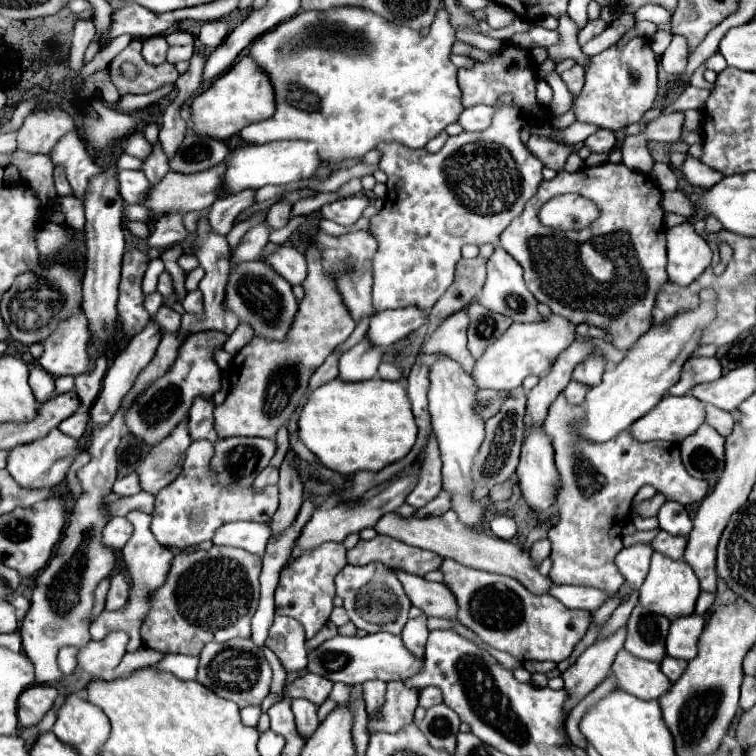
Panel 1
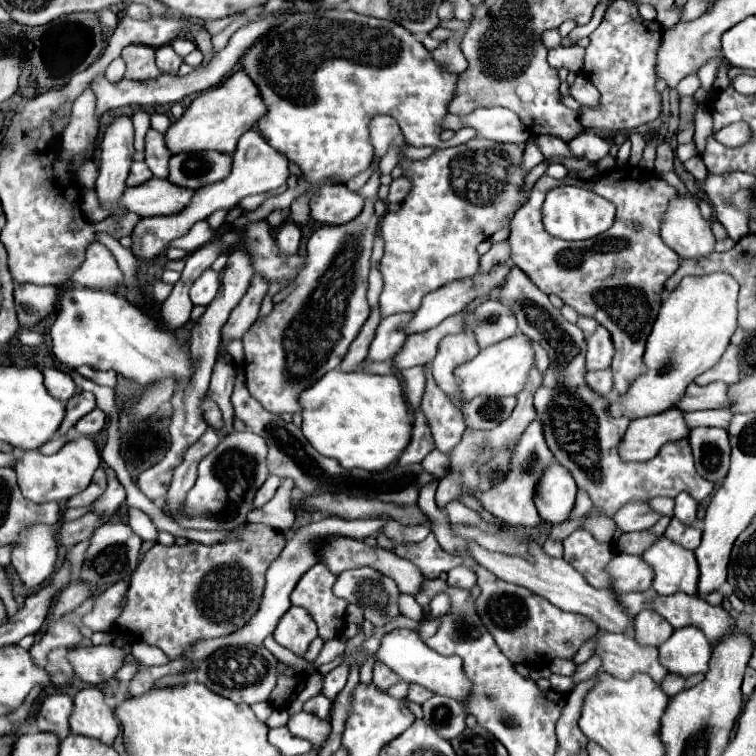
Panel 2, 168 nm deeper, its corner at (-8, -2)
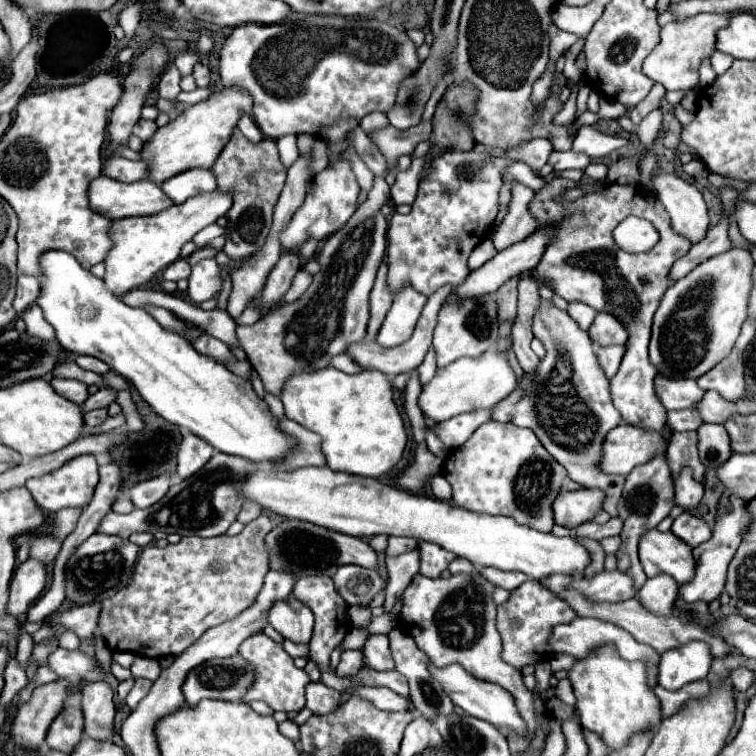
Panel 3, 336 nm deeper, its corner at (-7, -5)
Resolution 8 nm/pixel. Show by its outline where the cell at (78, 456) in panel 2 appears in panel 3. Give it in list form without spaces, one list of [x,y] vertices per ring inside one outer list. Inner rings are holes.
[[[83,455],[83,457],[75,457],[73,461],[67,461],[63,467],[59,467],[57,471],[49,473],[45,477],[29,479],[25,487],[31,491],[35,503],[43,511],[57,513],[59,509],[65,509],[65,507],[85,507],[85,505],[89,505],[97,483],[99,483],[97,461],[95,461],[93,455]]]

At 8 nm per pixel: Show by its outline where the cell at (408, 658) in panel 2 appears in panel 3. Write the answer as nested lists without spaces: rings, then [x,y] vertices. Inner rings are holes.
[[[429,663],[429,671],[443,685],[443,689],[451,697],[451,701],[455,705],[459,705],[467,715],[483,719],[483,721],[495,725],[501,733],[509,733],[509,731],[511,733],[525,733],[525,721],[521,721],[521,715],[517,715],[513,695],[509,695],[507,689],[501,689],[501,685],[481,681],[481,679],[469,675],[461,665],[447,665],[447,667],[439,669],[433,663]]]

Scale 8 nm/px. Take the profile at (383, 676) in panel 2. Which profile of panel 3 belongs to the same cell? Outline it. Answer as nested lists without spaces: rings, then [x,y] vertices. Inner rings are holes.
[[[371,635],[363,647],[363,653],[365,653],[369,667],[373,667],[377,671],[395,669],[395,661],[393,661],[391,651],[389,651],[387,635]]]

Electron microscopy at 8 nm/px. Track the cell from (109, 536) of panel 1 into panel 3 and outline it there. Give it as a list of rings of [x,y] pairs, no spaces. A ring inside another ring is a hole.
[[[93,533],[91,537],[87,537],[77,547],[77,553],[73,553],[73,557],[65,565],[67,599],[71,603],[83,605],[83,603],[101,603],[103,599],[113,597],[119,589],[123,589],[129,583],[139,551],[141,549],[137,545],[117,535]]]

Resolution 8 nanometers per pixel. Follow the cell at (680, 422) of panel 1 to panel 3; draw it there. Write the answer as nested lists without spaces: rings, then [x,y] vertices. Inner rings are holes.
[[[623,423],[607,433],[599,469],[609,475],[625,477],[637,465],[647,463],[655,453],[663,451],[665,445],[667,441],[659,433]]]

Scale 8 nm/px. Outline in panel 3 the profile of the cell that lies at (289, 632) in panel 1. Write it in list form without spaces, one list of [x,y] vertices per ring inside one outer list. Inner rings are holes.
[[[289,595],[285,601],[275,601],[269,609],[267,621],[285,637],[295,643],[307,643],[313,631],[313,613],[307,605]]]

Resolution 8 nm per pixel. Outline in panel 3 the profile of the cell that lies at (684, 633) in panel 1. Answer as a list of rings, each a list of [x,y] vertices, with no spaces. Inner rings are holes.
[[[691,641],[679,649],[671,649],[661,655],[659,665],[659,685],[677,691],[687,683],[705,679],[711,667],[709,647],[701,641]]]

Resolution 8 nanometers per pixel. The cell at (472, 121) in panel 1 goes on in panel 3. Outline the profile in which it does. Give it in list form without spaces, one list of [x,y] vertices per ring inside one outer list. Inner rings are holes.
[[[421,121],[413,129],[395,129],[387,125],[385,129],[377,129],[369,133],[369,139],[379,147],[385,155],[389,168],[395,167],[399,155],[411,155],[419,141],[427,141],[431,135],[431,121]]]

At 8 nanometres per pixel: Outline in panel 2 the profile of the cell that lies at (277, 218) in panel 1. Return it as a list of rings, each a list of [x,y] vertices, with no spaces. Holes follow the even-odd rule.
[[[286,220],[284,224],[280,224],[280,228],[276,230],[276,244],[280,248],[282,254],[296,254],[298,252],[298,244],[300,244],[300,226],[292,220]]]

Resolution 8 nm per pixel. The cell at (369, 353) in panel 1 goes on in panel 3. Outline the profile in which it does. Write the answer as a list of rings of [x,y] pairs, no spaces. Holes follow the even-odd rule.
[[[405,285],[393,299],[393,305],[377,333],[377,343],[385,347],[397,347],[405,343],[417,325],[417,319],[427,303],[427,297]]]

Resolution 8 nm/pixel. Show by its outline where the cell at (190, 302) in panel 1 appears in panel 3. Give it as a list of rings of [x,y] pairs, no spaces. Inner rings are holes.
[[[203,259],[191,267],[187,295],[195,303],[211,299],[221,289],[221,271],[215,259]]]

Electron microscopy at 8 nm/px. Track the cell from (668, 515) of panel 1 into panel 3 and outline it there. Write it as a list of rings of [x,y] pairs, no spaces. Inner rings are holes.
[[[689,467],[681,469],[681,473],[675,477],[675,501],[683,509],[691,509],[699,505],[703,497],[703,483],[693,477],[693,471]]]

